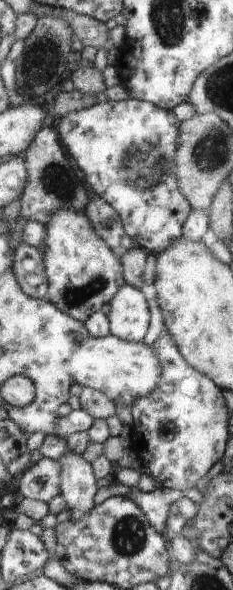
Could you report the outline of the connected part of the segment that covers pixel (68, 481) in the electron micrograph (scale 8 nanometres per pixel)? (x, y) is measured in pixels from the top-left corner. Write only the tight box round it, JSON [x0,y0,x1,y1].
[62,449,101,519]

